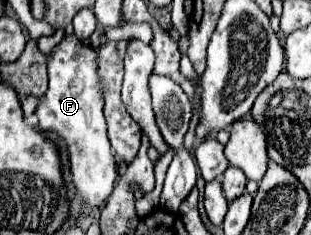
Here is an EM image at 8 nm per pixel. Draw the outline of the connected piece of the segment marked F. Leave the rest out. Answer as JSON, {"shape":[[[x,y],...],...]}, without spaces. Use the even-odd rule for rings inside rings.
{"shape":[[[75,35],[63,37],[59,45],[47,55],[49,89],[37,107],[39,127],[45,133],[57,133],[69,143],[73,183],[87,205],[101,205],[113,191],[117,167],[107,139],[107,125],[103,117],[103,97],[97,75],[97,51],[83,45]]]}

